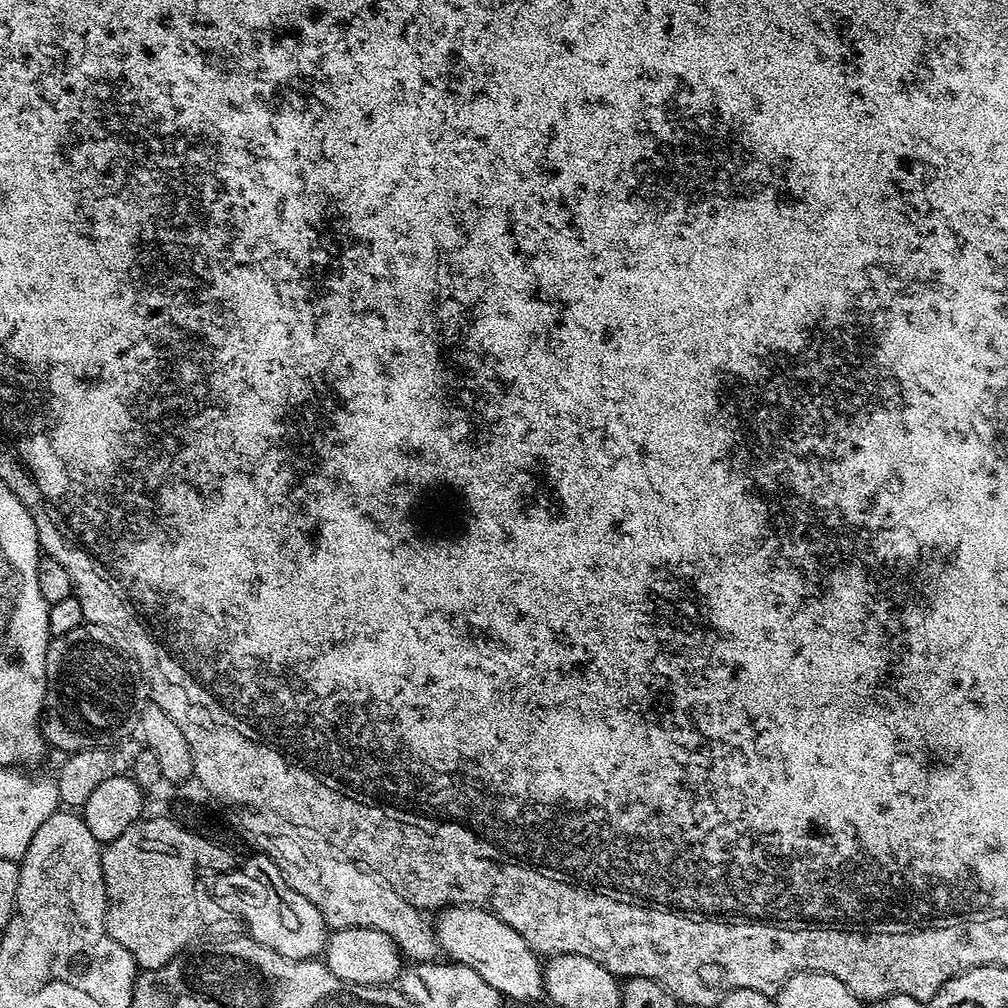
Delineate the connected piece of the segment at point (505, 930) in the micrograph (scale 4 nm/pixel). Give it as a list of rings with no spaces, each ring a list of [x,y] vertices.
[[[456,906],[444,910],[434,920],[436,942],[441,953],[457,964],[465,964],[494,986],[504,998],[512,1000],[536,1000],[545,995],[542,960],[518,930],[489,912],[486,908]]]

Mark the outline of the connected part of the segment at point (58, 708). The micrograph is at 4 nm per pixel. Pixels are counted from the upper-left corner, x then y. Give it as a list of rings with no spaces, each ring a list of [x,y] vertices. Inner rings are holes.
[[[85,622],[70,630],[70,634],[55,637],[46,654],[46,682],[48,695],[42,712],[42,735],[51,747],[53,744],[61,748],[61,753],[111,746],[137,731],[146,703],[146,684],[135,663],[116,644],[110,630]]]

